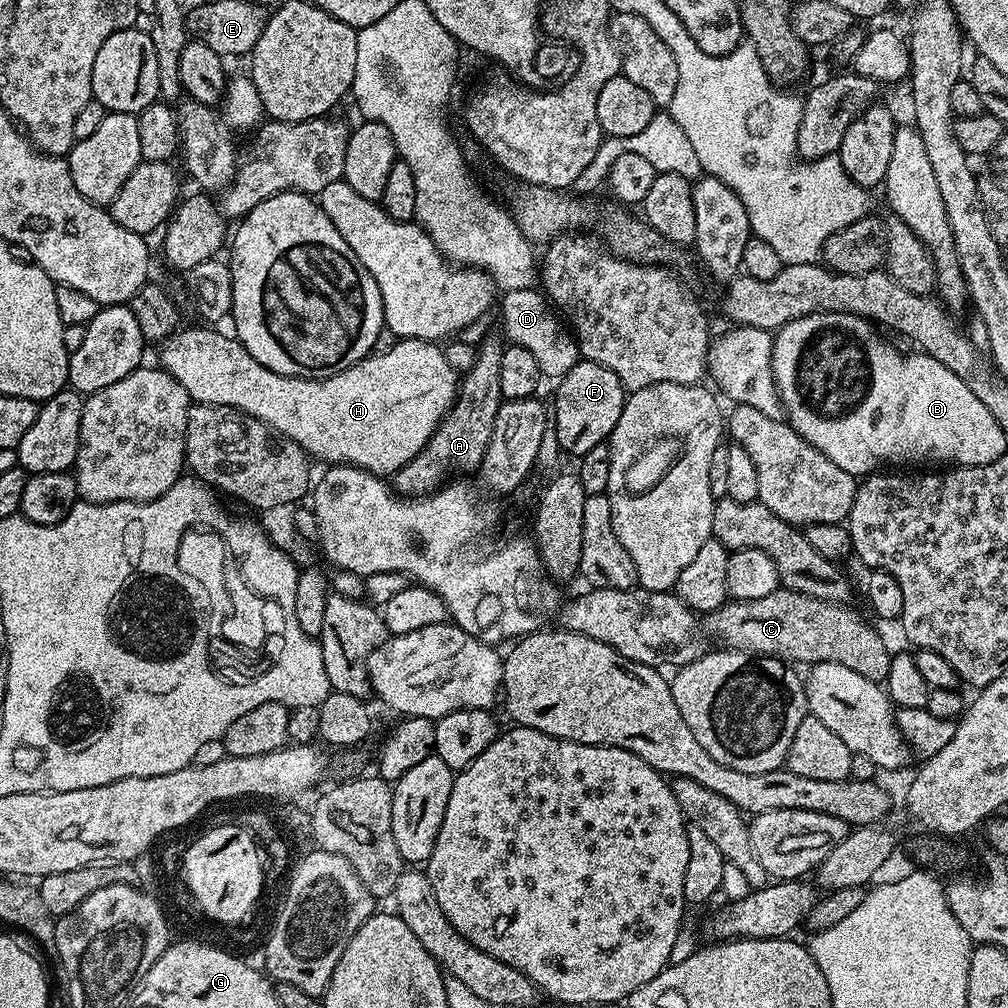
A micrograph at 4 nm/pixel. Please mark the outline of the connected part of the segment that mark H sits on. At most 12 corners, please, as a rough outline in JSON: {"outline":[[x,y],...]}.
{"outline":[[181,327],[159,367],[329,465],[388,478],[427,448],[458,372],[397,339],[323,379]]}

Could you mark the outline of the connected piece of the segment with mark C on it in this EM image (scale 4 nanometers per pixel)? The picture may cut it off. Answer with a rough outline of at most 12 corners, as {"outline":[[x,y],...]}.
{"outline":[[781,586],[703,613],[705,637],[883,682],[893,653],[848,607]]}

